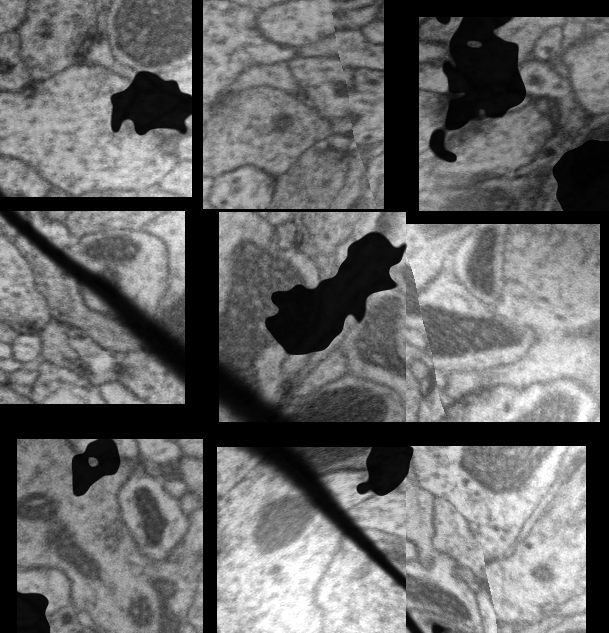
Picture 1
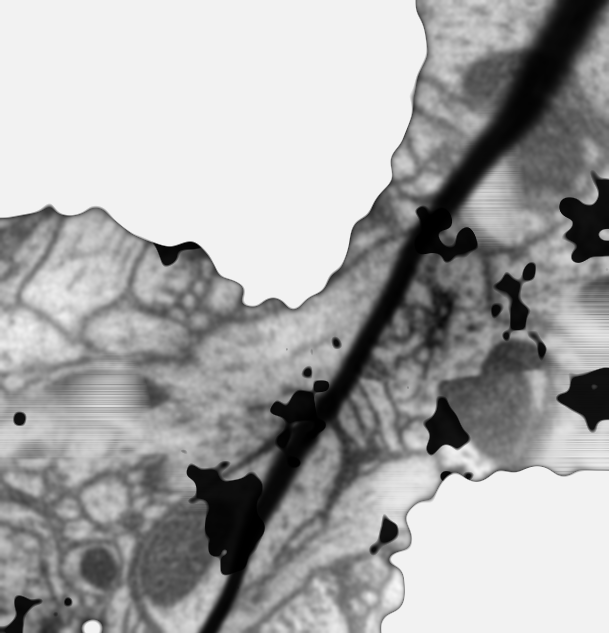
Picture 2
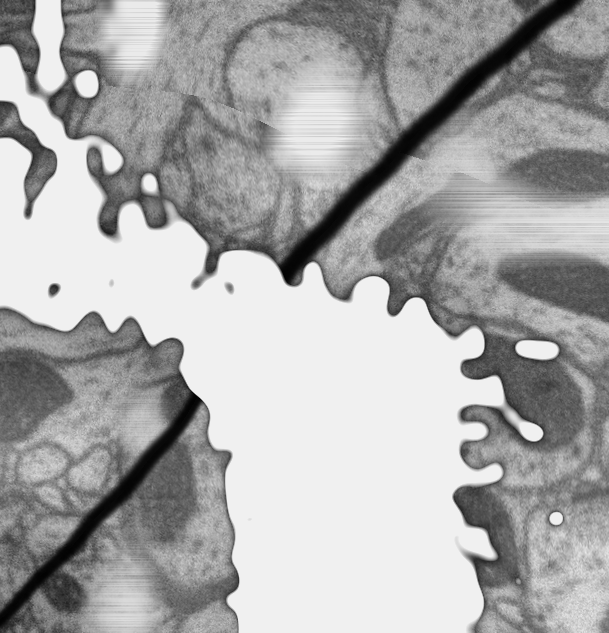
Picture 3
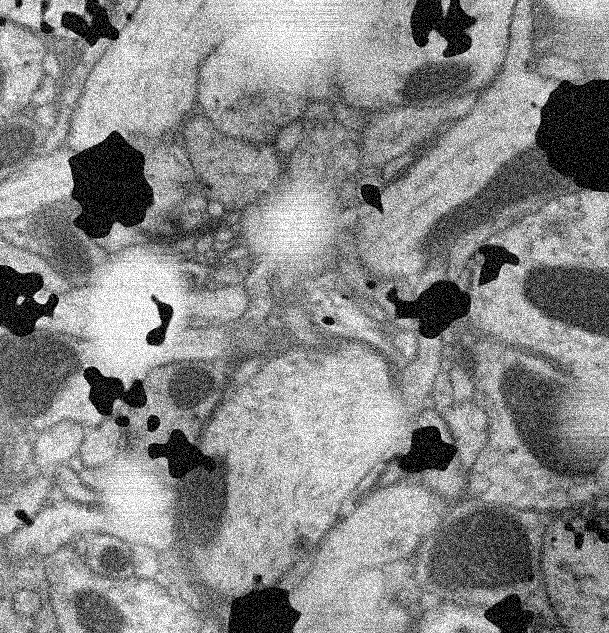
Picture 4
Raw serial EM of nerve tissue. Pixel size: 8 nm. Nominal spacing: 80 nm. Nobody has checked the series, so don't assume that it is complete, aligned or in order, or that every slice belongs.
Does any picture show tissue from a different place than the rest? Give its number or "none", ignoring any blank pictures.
1

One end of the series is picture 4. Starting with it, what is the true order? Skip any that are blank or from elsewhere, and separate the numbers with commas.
4, 3, 2

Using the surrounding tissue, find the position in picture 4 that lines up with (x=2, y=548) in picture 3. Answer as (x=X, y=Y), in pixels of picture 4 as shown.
(x=8, y=539)

